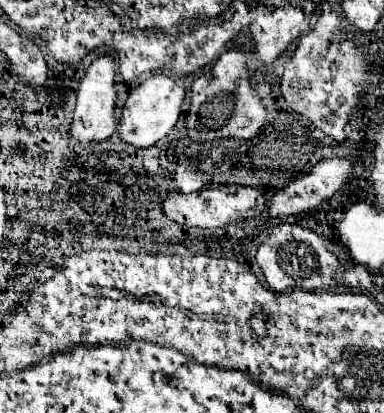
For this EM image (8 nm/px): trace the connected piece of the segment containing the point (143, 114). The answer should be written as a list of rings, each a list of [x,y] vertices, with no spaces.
[[[160,74],[150,76],[148,80],[144,80],[138,88],[134,88],[130,92],[128,100],[124,102],[122,118],[118,122],[120,140],[126,142],[126,144],[130,144],[130,146],[134,146],[136,150],[154,146],[178,122],[184,96],[186,96],[186,88],[184,88],[184,84],[180,80],[172,80],[172,78],[160,76]]]

